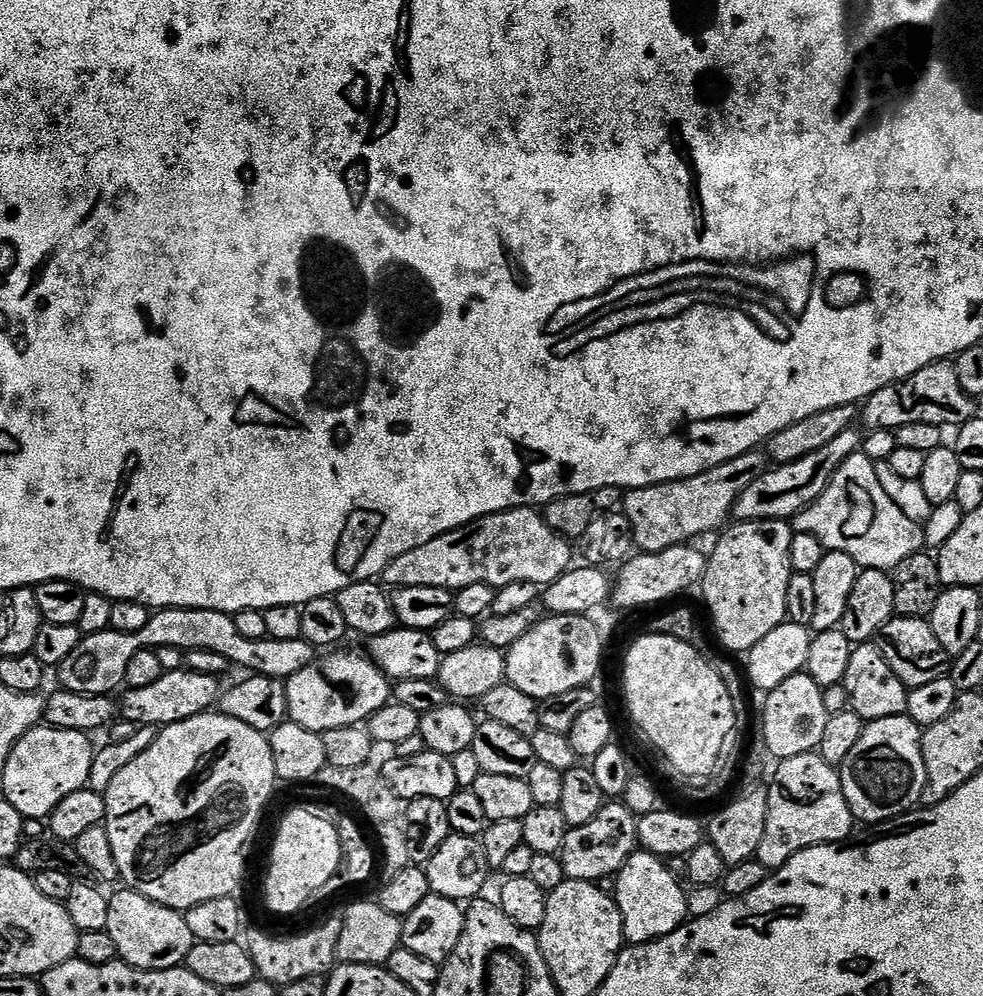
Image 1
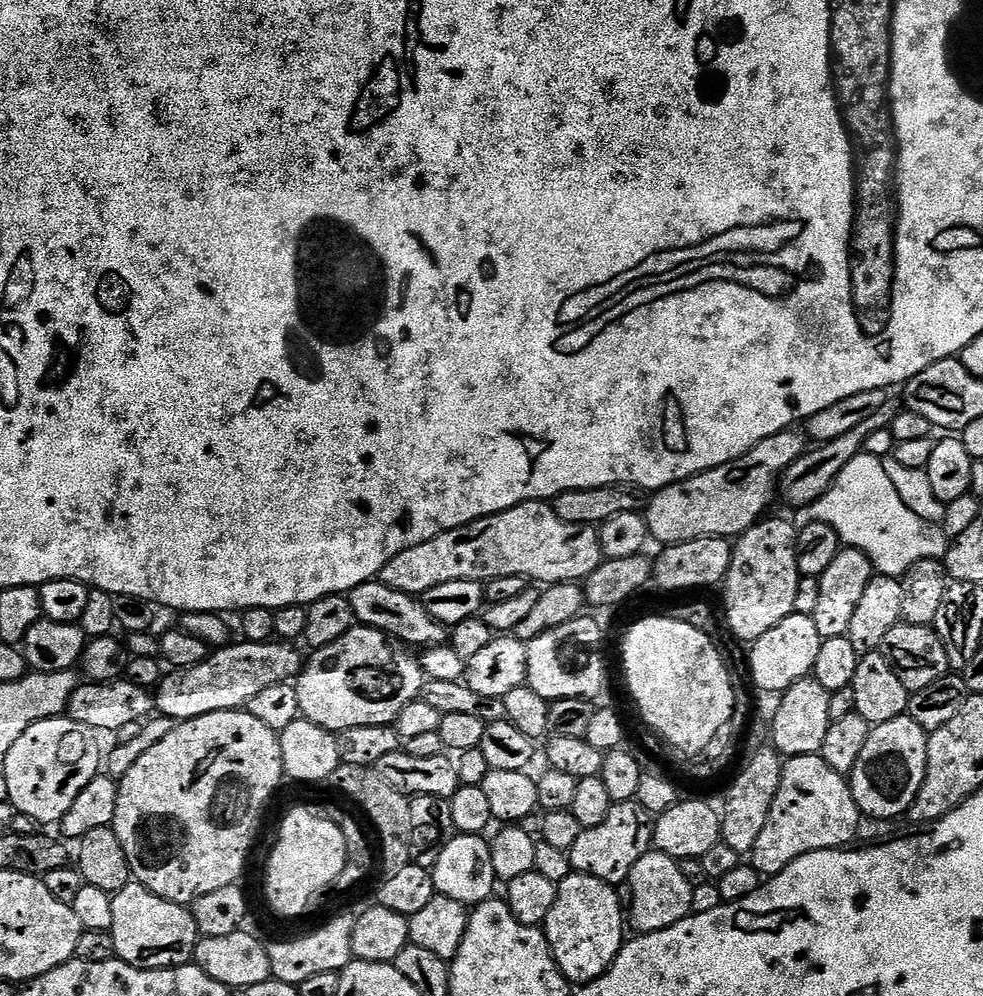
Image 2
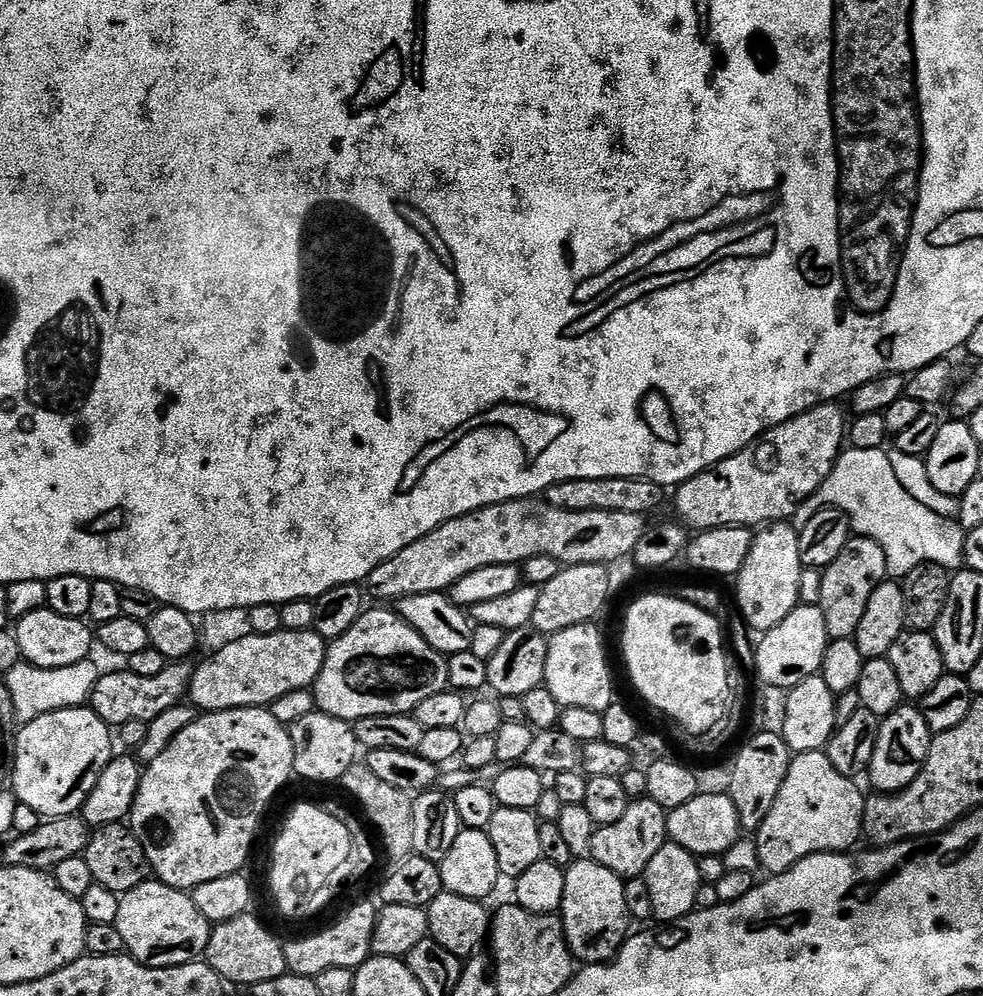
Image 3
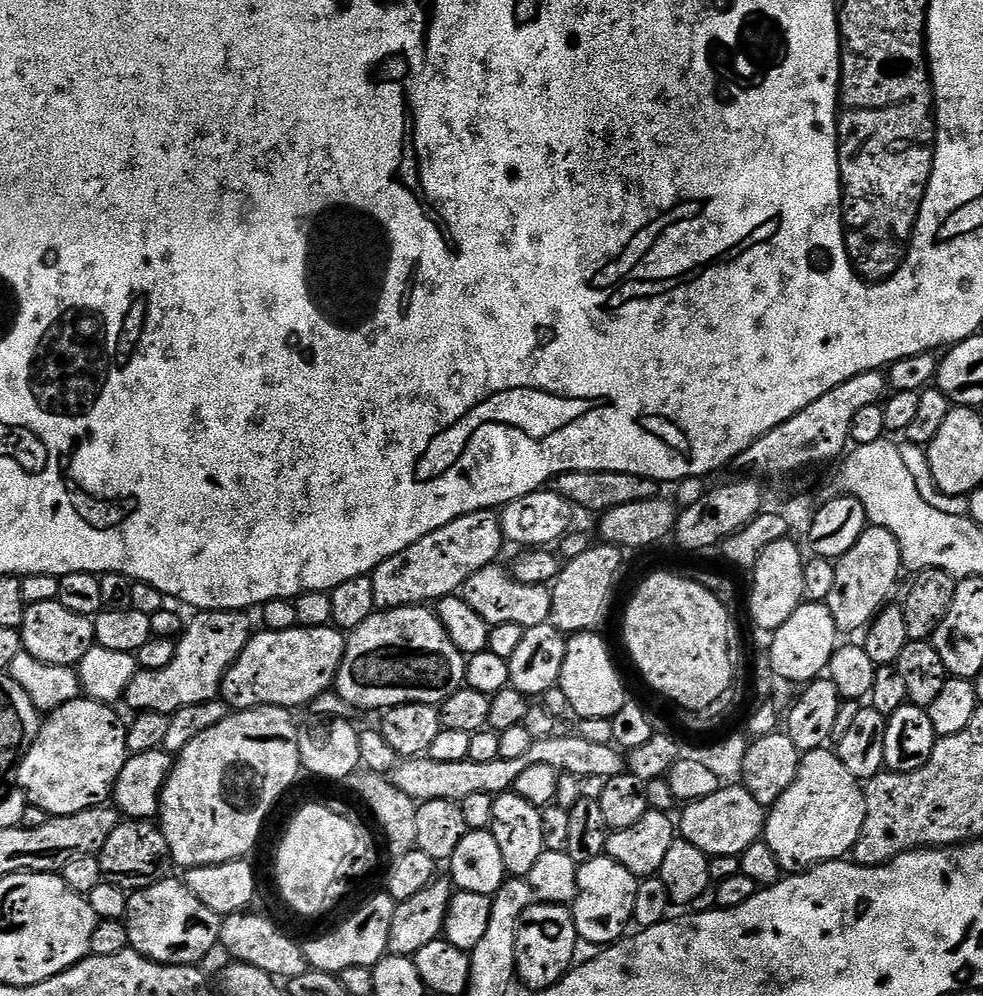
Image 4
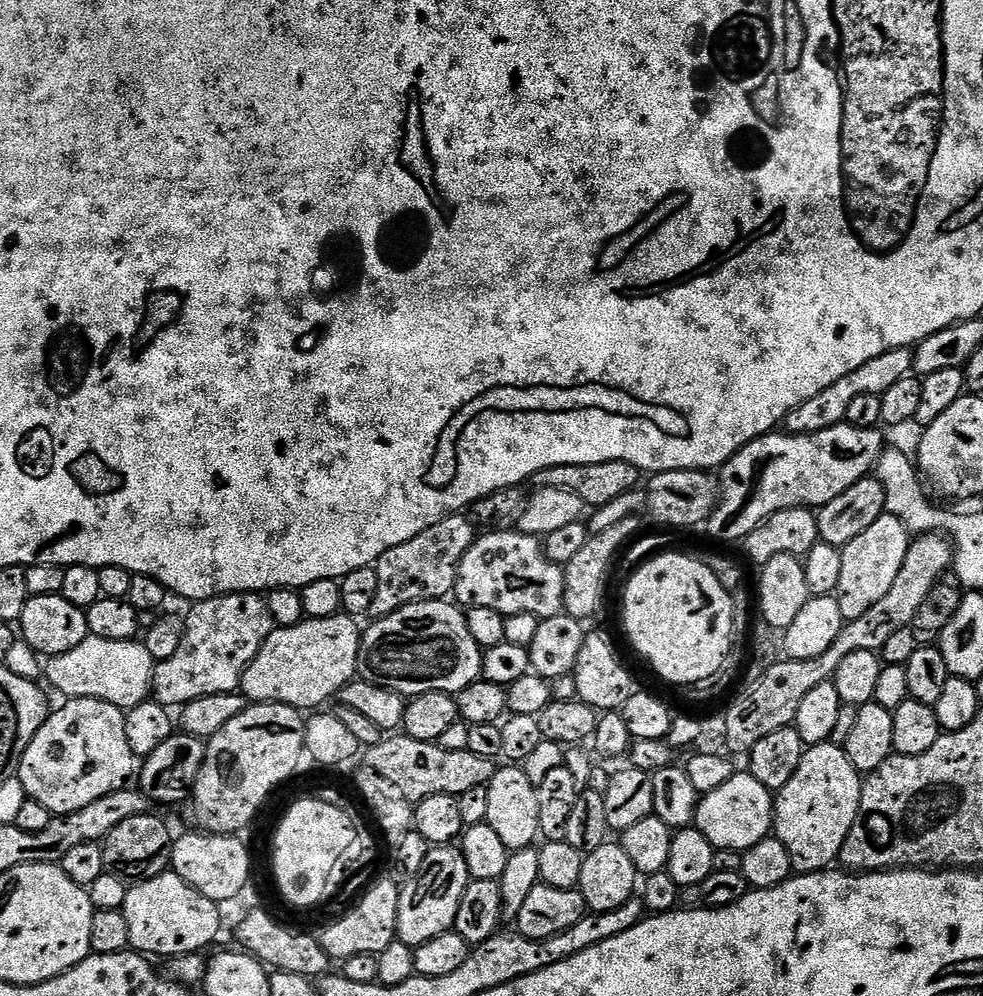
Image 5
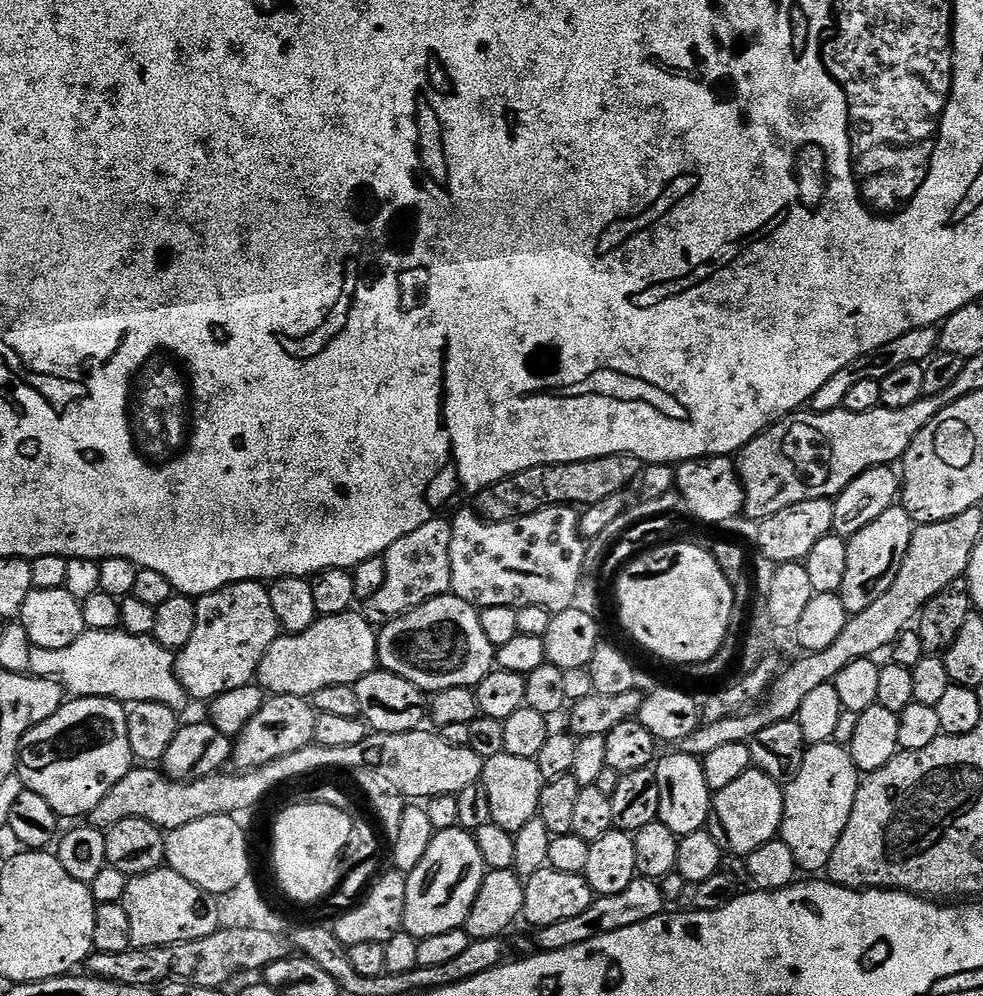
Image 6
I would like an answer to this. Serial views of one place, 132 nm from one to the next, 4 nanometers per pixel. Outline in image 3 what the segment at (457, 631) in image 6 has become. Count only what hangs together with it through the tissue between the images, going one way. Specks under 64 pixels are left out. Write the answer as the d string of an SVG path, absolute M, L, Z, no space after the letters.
M388 606L369 607L342 634L342 638L331 641L324 653L324 665L314 685L316 707L334 718L355 722L362 718L374 718L378 714L410 714L426 698L449 691L448 661L414 626L410 626L399 612Z

